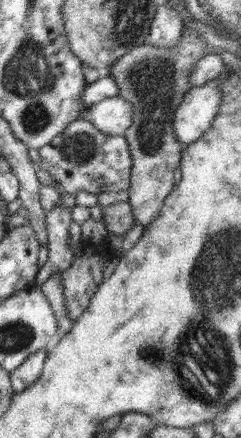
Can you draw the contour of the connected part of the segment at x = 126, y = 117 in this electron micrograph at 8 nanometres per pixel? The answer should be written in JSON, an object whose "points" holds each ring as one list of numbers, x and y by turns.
{"points":[[113,96,94,103,86,117,107,135,125,135,133,121,133,106,122,97]]}

